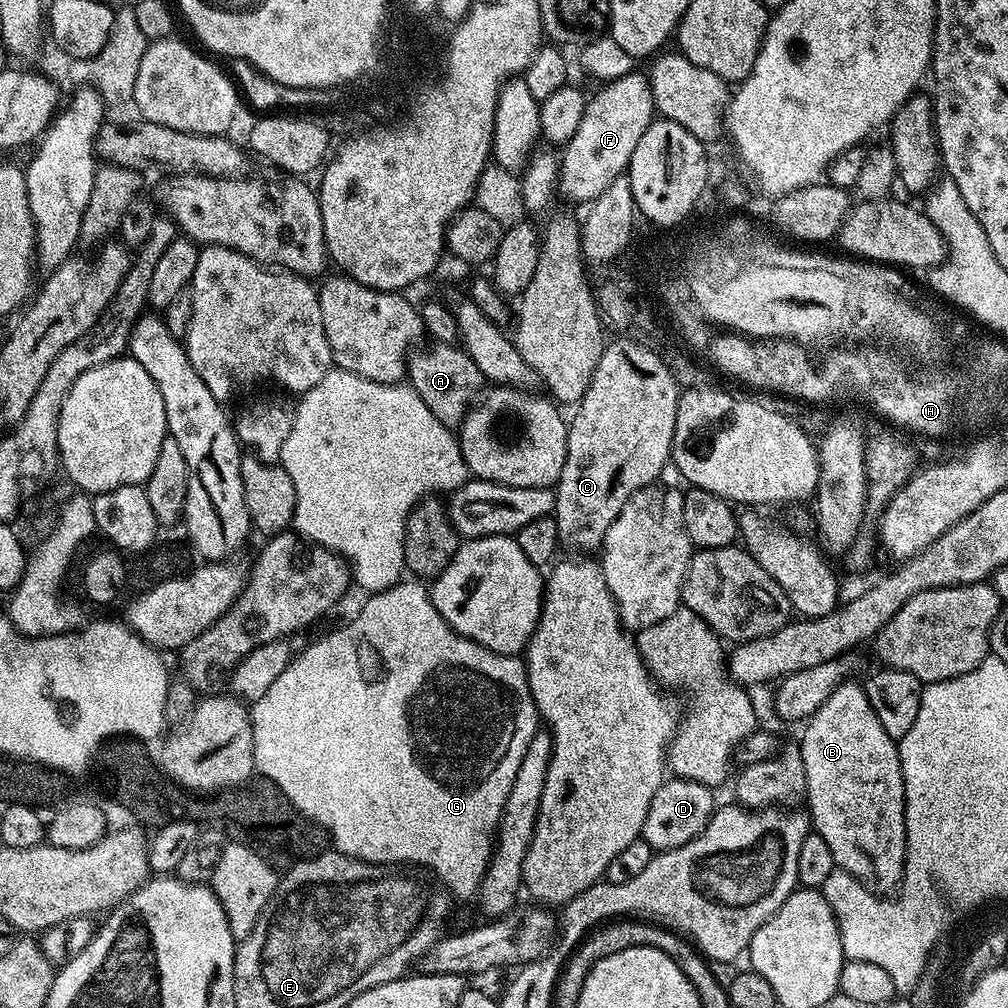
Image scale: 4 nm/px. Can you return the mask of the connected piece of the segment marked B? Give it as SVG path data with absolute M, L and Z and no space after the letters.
M863 683L839 684L822 702L822 706L803 725L804 737L798 740L806 770L806 807L811 827L830 846L836 866L877 893L888 894L899 889L904 878L906 854L906 818L904 817L904 779L897 741L882 730L870 698L866 698Z

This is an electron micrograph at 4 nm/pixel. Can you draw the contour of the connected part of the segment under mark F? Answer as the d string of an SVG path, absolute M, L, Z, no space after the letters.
M633 70L624 77L607 81L598 92L591 93L586 110L582 114L582 126L570 138L568 144L563 145L562 161L560 163L560 182L558 192L568 200L584 200L591 202L614 182L614 178L625 175L630 158L634 154L634 146L638 146L638 138L646 134L657 115L656 103L650 90L650 82L643 71Z

